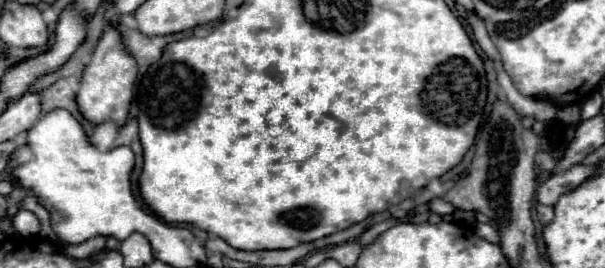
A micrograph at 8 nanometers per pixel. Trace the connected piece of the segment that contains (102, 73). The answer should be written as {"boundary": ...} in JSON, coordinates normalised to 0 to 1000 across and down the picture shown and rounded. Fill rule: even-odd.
{"boundary":[[[179,90],[172,97],[172,119],[155,179],[155,201],[149,216],[149,239],[139,254],[132,336],[126,358],[129,410],[136,433],[155,463],[165,463],[172,448],[185,448],[195,470],[202,470],[212,440],[212,403],[218,381],[218,321],[228,276],[225,224],[212,201],[205,157],[202,157],[202,119],[195,97]]]}

